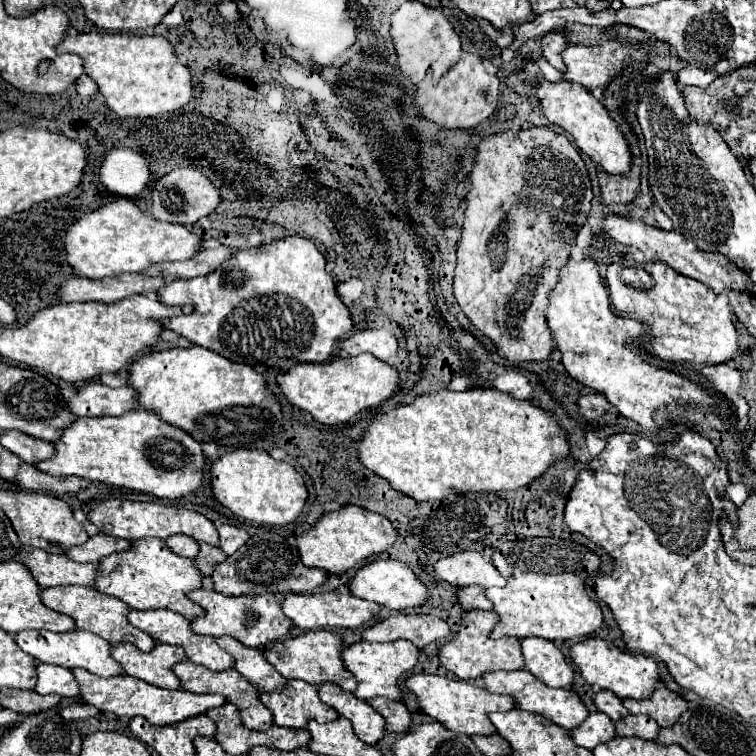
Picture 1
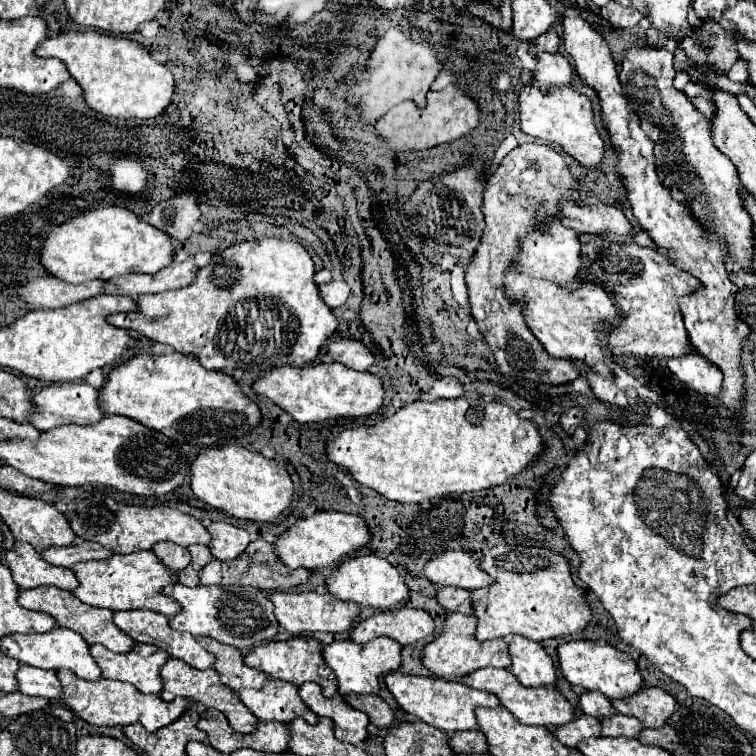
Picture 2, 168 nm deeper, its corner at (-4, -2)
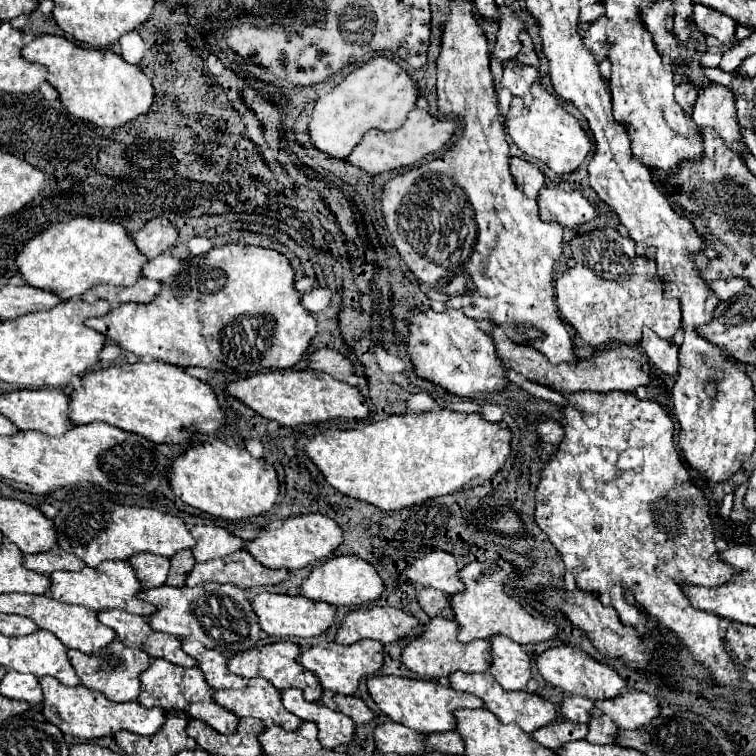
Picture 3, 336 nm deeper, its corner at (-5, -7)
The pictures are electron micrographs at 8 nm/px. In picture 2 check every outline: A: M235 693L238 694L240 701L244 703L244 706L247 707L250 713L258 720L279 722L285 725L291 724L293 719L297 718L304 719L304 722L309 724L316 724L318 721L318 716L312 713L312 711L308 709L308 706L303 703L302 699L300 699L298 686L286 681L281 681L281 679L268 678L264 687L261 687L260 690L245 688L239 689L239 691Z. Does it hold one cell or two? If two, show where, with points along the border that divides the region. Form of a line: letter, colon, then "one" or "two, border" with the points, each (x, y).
A: one

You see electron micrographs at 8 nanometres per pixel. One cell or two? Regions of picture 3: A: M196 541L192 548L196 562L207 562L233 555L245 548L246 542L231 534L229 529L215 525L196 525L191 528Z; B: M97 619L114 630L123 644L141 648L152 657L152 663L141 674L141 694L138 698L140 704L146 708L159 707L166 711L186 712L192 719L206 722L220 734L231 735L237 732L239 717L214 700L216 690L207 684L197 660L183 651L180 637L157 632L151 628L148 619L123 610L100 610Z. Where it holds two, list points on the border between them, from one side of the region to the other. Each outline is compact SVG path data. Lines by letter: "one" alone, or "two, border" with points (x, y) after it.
A: one
B: two, border (152, 659), (160, 657), (183, 667), (197, 666)

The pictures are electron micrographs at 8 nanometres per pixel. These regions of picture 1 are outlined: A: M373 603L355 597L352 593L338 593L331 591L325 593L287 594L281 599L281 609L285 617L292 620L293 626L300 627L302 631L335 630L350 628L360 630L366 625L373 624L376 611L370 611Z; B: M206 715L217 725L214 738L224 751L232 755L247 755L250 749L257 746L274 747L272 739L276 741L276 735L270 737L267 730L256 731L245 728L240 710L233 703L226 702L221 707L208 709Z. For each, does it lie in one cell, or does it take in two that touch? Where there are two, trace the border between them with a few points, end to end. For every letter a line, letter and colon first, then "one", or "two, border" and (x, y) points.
A: one
B: one

